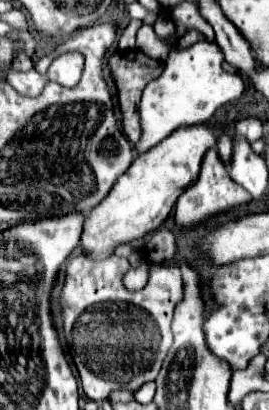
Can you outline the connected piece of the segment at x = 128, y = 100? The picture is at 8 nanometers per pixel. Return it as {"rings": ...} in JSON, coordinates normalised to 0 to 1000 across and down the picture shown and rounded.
{"rings":[[[442,124],[405,144],[420,188],[435,198],[442,222],[442,256],[457,280],[457,324],[502,354],[524,339],[524,295],[517,295],[517,246],[539,207],[584,193],[613,159],[554,144],[539,129],[494,124]]]}

